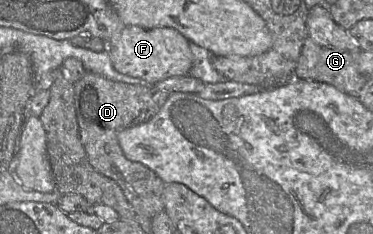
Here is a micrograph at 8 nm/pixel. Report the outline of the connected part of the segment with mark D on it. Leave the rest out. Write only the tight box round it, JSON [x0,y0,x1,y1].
[74,72,171,218]

